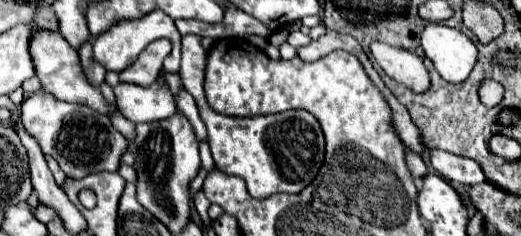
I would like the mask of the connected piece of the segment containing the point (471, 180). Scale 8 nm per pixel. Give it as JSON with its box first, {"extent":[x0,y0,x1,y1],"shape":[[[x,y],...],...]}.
{"extent":[429,148,487,186],"shape":[[[437,148],[429,150],[429,160],[431,160],[431,166],[437,170],[437,174],[453,182],[471,186],[487,180],[481,166],[475,160],[469,160],[445,150],[437,150]]]}

